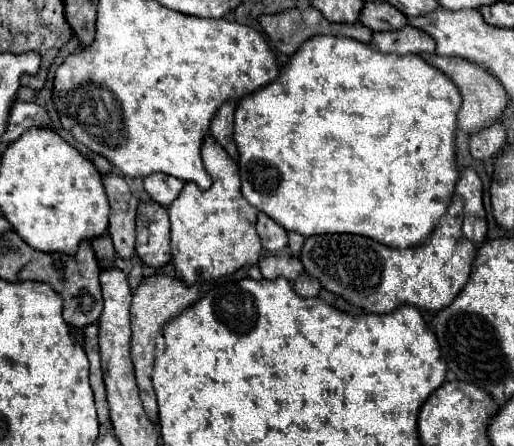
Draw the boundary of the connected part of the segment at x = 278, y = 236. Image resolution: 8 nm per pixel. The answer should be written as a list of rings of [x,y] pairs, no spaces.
[[[265,213],[257,215],[257,233],[267,253],[277,253],[287,247],[287,231],[275,221],[271,221]]]

